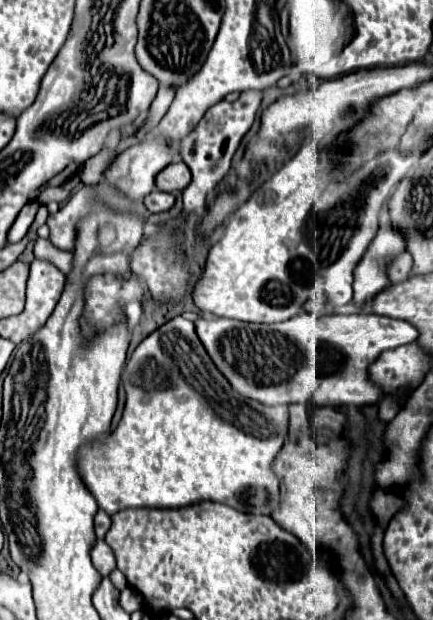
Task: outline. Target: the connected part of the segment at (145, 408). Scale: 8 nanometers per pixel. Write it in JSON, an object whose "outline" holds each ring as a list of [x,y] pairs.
{"outline":[[[158,331],[148,335],[132,353],[124,371],[124,385],[128,403],[122,415],[122,423],[118,423],[118,427],[110,433],[110,443],[106,443],[102,451],[86,451],[86,459],[82,459],[82,475],[86,475],[86,487],[94,491],[100,509],[114,515],[128,507],[178,509],[202,501],[218,501],[242,513],[272,515],[280,507],[282,483],[278,475],[274,475],[272,463],[286,443],[286,417],[278,421],[278,431],[274,429],[268,439],[248,435],[232,423],[224,421],[182,377],[176,361],[164,353]]]}

